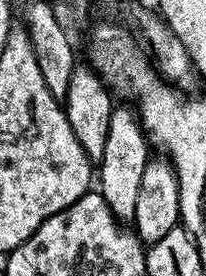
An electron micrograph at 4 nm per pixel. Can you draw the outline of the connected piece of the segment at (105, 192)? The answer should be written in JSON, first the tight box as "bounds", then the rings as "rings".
{"bounds":[96,107,152,222],"rings":[[[115,107],[112,122],[108,122],[108,142],[105,143],[104,154],[96,168],[96,188],[119,222],[133,221],[140,182],[144,179],[144,166],[148,166],[151,159],[152,148],[137,111],[133,107]]]}

